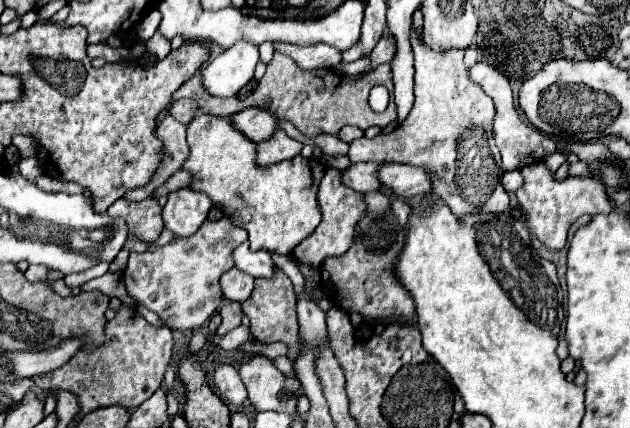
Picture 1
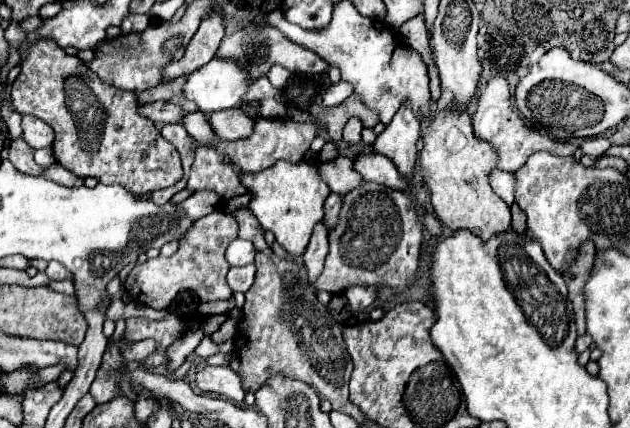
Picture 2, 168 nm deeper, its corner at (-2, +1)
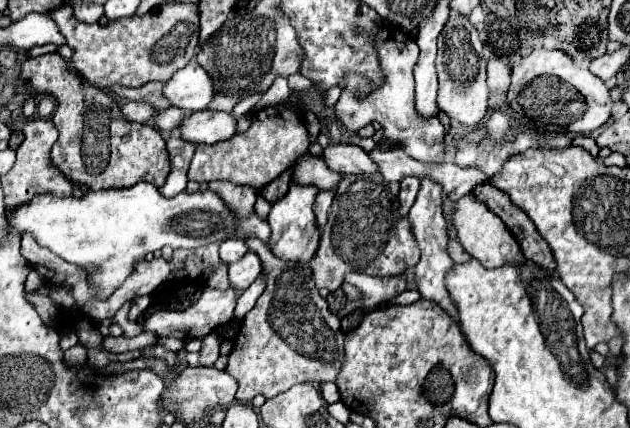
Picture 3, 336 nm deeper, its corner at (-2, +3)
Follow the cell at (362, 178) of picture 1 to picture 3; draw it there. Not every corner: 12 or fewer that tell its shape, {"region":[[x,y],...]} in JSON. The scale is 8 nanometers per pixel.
{"region":[[307,153],[295,163],[293,181],[335,189],[343,173]]}

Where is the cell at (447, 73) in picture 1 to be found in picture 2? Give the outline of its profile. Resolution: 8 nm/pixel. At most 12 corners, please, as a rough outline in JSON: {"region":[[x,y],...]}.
{"region":[[467,111],[423,129],[421,167],[435,213],[481,241],[509,229],[489,187],[495,149]]}

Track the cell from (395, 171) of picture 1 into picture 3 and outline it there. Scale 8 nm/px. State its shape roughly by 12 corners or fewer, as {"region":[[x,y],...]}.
{"region":[[329,145],[323,159],[335,171],[379,173],[357,145]]}

